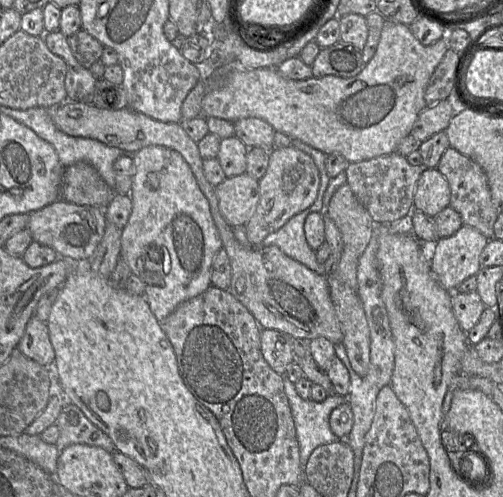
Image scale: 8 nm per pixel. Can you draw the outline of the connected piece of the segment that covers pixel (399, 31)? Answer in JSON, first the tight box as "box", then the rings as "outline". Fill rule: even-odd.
{"box":[202,19,448,163],"outline":[[[386,19],[374,56],[354,77],[327,75],[291,80],[282,77],[277,68],[244,69],[238,63],[206,70],[208,86],[202,100],[203,116],[230,122],[249,117],[259,118],[270,124],[276,132],[298,139],[326,155],[340,154],[349,163],[391,154],[396,151],[399,142],[411,133],[418,115],[427,107],[426,86],[448,49],[446,37],[424,46],[413,35],[409,25]]]}

